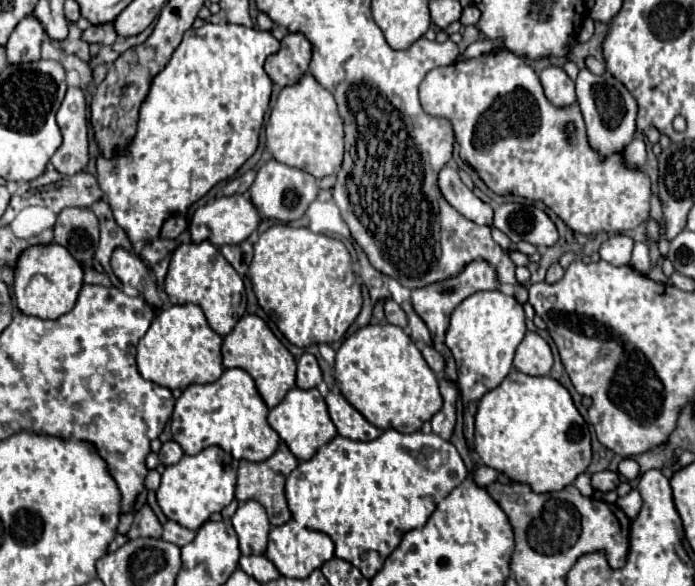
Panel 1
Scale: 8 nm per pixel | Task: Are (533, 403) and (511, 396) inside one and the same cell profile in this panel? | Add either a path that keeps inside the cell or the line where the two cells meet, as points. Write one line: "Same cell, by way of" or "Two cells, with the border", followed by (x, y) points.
Same cell, by way of (514, 400)

